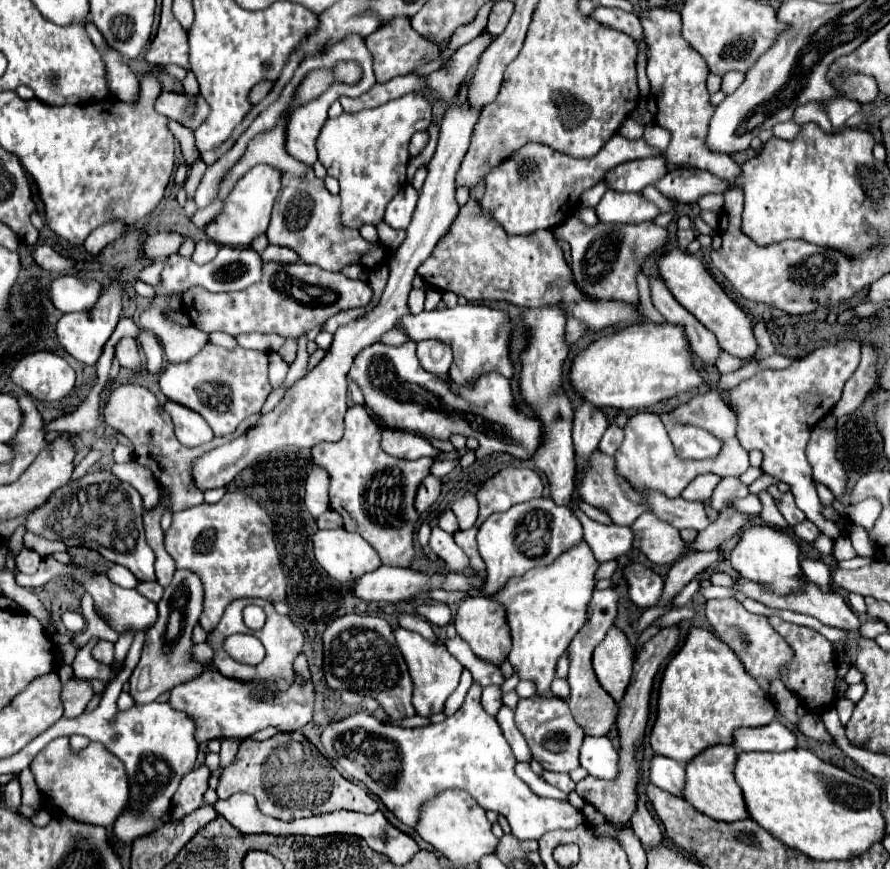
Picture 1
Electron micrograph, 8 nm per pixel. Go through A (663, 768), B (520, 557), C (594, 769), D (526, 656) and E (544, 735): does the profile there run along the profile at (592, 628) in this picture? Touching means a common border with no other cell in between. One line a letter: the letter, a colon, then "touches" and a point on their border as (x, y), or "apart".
A: apart
B: apart
C: touches (596, 736)
D: touches (585, 622)
E: touches (574, 719)

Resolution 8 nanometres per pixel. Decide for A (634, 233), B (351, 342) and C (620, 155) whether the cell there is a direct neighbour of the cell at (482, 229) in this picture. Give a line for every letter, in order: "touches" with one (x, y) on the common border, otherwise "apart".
A: touches (592, 299)
B: touches (441, 236)
C: touches (504, 228)

